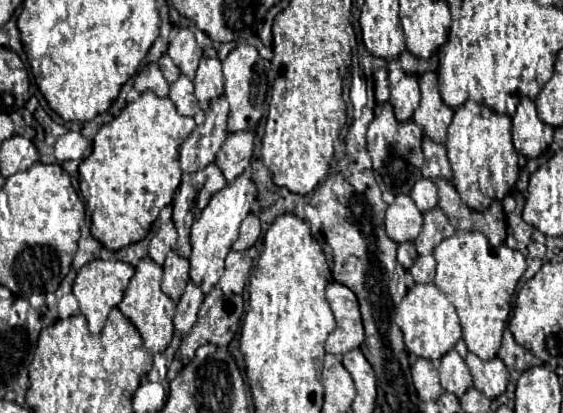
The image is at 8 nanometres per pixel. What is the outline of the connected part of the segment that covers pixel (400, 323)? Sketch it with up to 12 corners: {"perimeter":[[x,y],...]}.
{"perimeter":[[415,283],[397,305],[407,351],[439,361],[461,337],[453,303]]}

